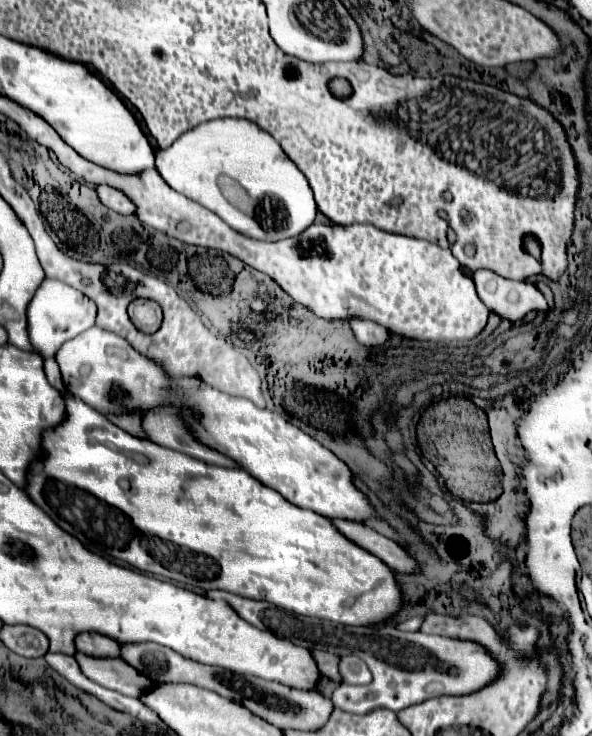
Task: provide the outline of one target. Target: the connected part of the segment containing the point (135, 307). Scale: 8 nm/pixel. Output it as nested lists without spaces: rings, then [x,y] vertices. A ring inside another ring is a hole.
[[[135,300],[129,310],[131,322],[143,332],[143,334],[153,334],[159,324],[161,324],[161,308],[153,300]]]

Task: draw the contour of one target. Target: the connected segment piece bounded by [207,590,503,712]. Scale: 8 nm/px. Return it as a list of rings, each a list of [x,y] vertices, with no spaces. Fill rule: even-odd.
[[[209,590],[209,592],[207,592],[207,596],[209,596],[209,598],[225,598],[225,600],[227,600],[227,602],[229,602],[229,604],[231,604],[231,606],[235,608],[235,612],[237,612],[237,614],[239,614],[239,616],[241,616],[243,620],[247,620],[249,624],[253,624],[253,626],[255,626],[255,628],[259,628],[259,630],[265,630],[265,632],[269,630],[269,632],[271,632],[271,634],[275,634],[277,638],[285,638],[285,640],[293,640],[293,644],[301,644],[303,648],[309,648],[309,650],[323,650],[323,652],[331,652],[331,654],[337,654],[337,656],[345,656],[345,654],[355,654],[355,656],[359,656],[361,660],[365,660],[365,664],[369,666],[369,670],[371,670],[371,674],[373,674],[373,682],[371,682],[371,684],[369,684],[369,688],[367,688],[367,696],[371,696],[371,700],[372,700],[372,695],[373,698],[375,698],[375,700],[371,702],[371,704],[373,704],[373,706],[371,706],[371,710],[374,710],[376,708],[389,708],[389,710],[393,710],[393,712],[401,712],[403,708],[407,708],[407,706],[413,706],[413,704],[421,704],[421,702],[425,702],[425,700],[429,700],[429,698],[437,698],[437,696],[461,696],[461,694],[471,694],[471,692],[477,692],[477,690],[481,690],[481,688],[485,688],[485,686],[489,686],[489,684],[491,684],[493,680],[497,680],[497,678],[501,676],[501,672],[503,672],[503,668],[501,668],[501,664],[499,664],[499,662],[497,662],[497,660],[495,660],[495,658],[493,658],[493,656],[491,656],[491,654],[489,654],[489,652],[487,652],[487,650],[485,650],[485,648],[483,648],[481,644],[477,644],[477,642],[471,642],[471,640],[459,640],[459,638],[449,638],[449,636],[437,636],[437,634],[423,634],[423,632],[401,632],[401,630],[397,630],[395,626],[379,626],[379,628],[377,628],[377,626],[367,626],[367,628],[361,628],[361,626],[345,626],[345,624],[333,624],[333,622],[329,622],[329,620],[319,620],[319,618],[309,618],[309,616],[299,616],[299,614],[295,614],[295,612],[287,612],[287,610],[281,610],[281,608],[277,608],[277,606],[273,606],[273,604],[269,604],[269,602],[259,602],[259,600],[251,600],[251,598],[243,598],[243,596],[237,596],[237,594],[231,594],[231,592],[225,592],[225,590]]]

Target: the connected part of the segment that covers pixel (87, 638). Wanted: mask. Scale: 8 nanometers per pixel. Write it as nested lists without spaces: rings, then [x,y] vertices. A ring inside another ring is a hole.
[[[81,632],[75,638],[75,646],[79,652],[89,656],[101,656],[101,658],[121,658],[121,644],[109,636],[101,636],[97,632]]]

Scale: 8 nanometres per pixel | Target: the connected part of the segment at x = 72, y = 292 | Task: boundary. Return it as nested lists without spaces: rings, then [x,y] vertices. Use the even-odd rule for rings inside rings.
[[[45,278],[27,308],[31,344],[39,350],[43,358],[55,356],[55,352],[61,348],[63,342],[75,338],[77,334],[81,334],[83,330],[95,324],[95,314],[97,314],[97,308],[93,300],[83,296],[79,290],[63,284],[61,280]]]

